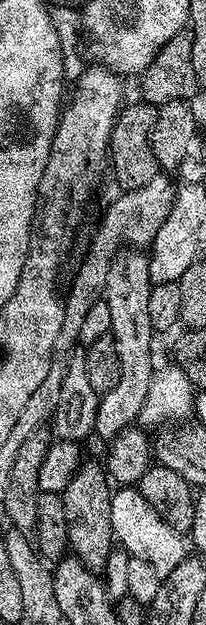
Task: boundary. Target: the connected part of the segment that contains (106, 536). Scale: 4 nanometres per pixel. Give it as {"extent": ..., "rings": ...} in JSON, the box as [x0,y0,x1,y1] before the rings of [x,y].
{"extent":[61,462,115,573],"rings":[[[82,462],[77,468],[77,472],[67,482],[65,489],[61,491],[63,498],[63,515],[67,517],[67,538],[69,539],[69,548],[72,555],[83,562],[83,566],[90,568],[92,572],[100,573],[107,566],[107,558],[115,550],[115,541],[113,538],[113,527],[111,526],[111,484],[107,479],[107,474],[100,463],[89,464]]]}

